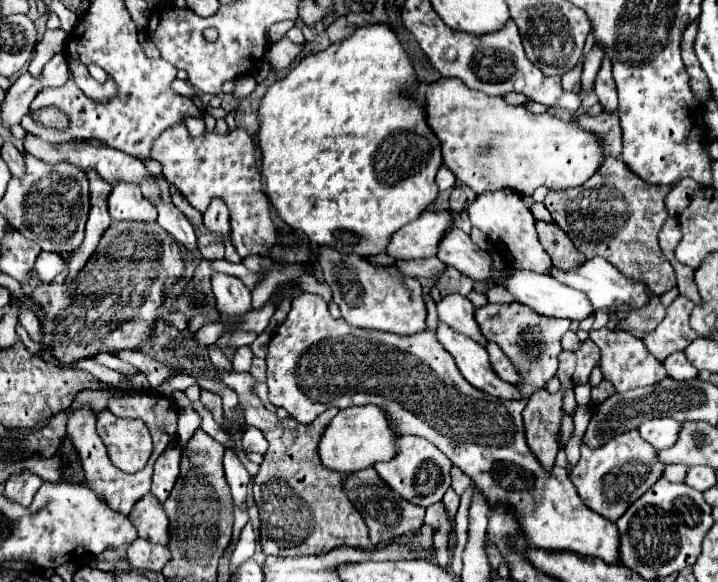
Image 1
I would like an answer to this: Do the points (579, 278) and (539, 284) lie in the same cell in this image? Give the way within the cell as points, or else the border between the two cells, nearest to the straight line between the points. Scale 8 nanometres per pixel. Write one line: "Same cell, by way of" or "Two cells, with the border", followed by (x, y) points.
Two cells, with the border (549, 274), (554, 279), (560, 281), (560, 283), (585, 293), (585, 296), (588, 296), (593, 308), (596, 310)

